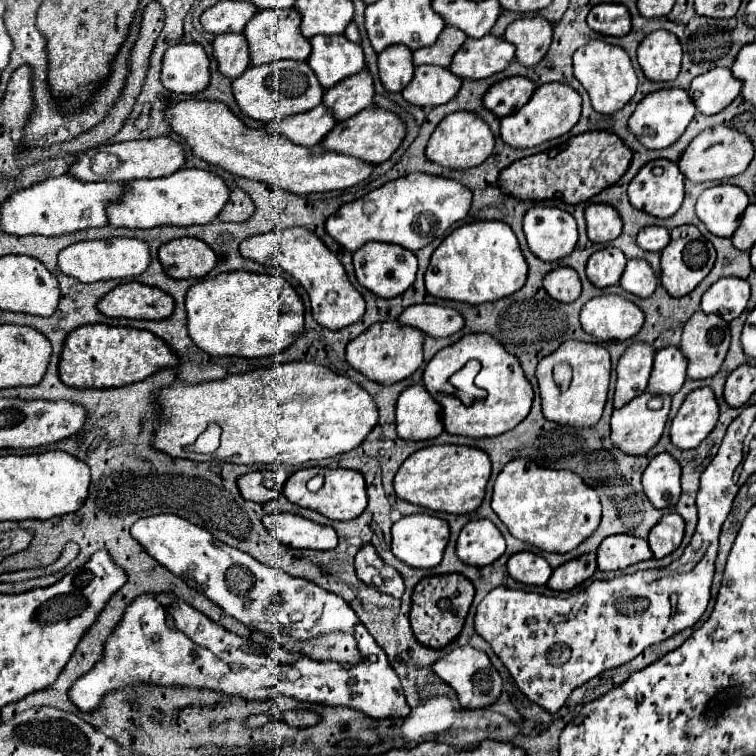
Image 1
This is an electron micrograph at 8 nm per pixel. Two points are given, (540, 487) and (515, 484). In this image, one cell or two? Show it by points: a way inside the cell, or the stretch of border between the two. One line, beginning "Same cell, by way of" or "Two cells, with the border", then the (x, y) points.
Same cell, by way of (527, 483)

